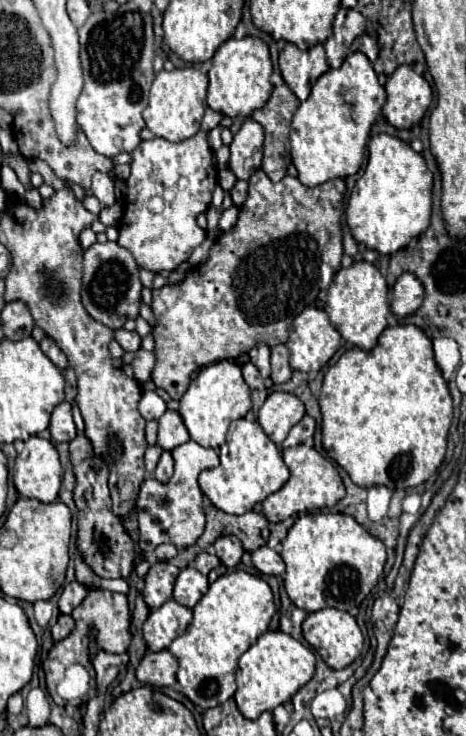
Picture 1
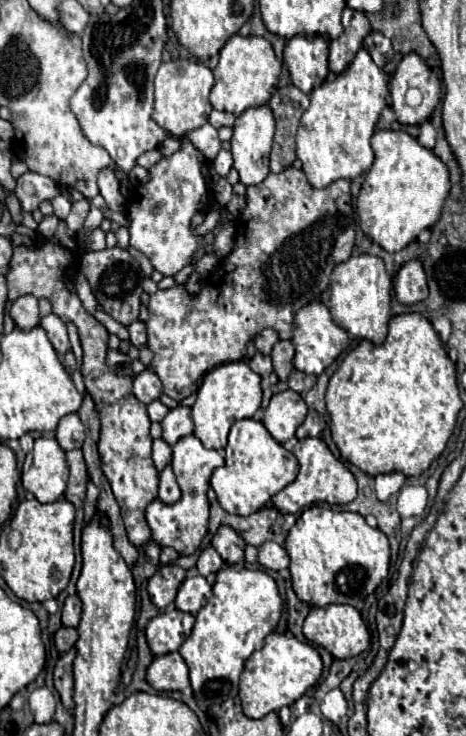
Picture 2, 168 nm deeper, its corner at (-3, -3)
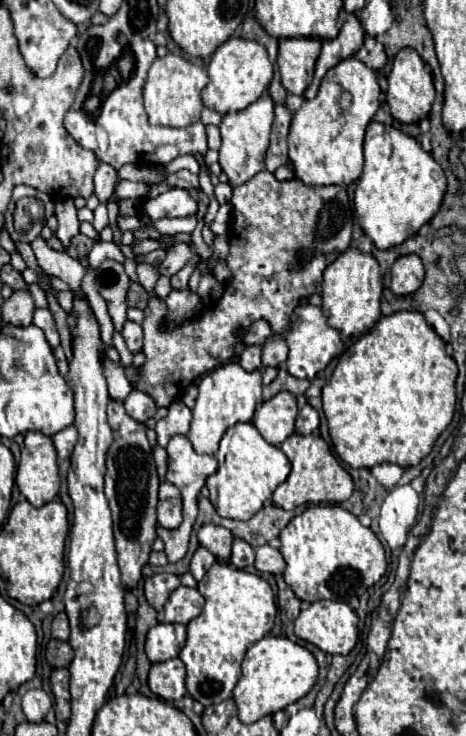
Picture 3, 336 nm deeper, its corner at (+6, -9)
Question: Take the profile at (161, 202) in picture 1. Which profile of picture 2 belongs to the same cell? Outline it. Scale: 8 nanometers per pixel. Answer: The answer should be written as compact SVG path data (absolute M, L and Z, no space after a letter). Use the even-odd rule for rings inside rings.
M181 141L181 145L181 151L173 153L171 157L163 157L155 167L149 169L151 179L135 191L135 199L129 201L127 209L131 219L131 247L145 253L161 275L175 275L191 263L191 257L201 243L201 237L193 235L191 217L197 211L207 211L213 199L211 189L201 173L205 157L189 141Z

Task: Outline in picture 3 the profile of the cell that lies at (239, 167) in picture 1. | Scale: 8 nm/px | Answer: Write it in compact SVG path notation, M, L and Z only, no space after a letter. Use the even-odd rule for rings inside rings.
M268 95L260 97L256 103L250 107L228 113L224 115L220 123L220 133L222 133L222 147L220 147L220 167L228 175L230 185L238 187L246 181L250 181L256 173L264 169L264 155L268 149L268 139L270 139L270 127L274 119L274 103Z

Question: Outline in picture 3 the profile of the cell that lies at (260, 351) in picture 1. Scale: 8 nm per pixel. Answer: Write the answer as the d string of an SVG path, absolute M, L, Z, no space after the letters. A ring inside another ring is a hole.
M256 321L248 331L246 331L246 335L244 335L244 343L246 345L264 345L264 341L268 339L272 335L272 331L270 331L270 327L268 327L268 323L266 321Z

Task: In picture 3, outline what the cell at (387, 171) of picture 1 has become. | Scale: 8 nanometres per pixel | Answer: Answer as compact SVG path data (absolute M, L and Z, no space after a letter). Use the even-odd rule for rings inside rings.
M372 121L364 137L364 173L356 183L354 209L358 225L378 249L392 249L414 237L440 209L446 193L442 167L426 153L414 137L408 137L392 125Z

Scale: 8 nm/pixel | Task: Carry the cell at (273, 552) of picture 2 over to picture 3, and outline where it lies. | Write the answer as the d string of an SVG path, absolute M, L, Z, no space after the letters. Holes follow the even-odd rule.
M262 545L256 549L256 561L254 561L254 567L262 573L282 573L284 571L284 559L280 555L278 549L270 547L270 545Z

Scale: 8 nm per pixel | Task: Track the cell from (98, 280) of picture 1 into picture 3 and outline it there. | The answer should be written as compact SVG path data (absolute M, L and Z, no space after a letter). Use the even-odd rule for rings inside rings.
M106 259L102 265L94 271L96 273L96 287L98 293L106 299L108 303L108 315L114 321L114 329L122 331L122 325L126 323L126 291L130 287L130 277L124 271L124 265Z

